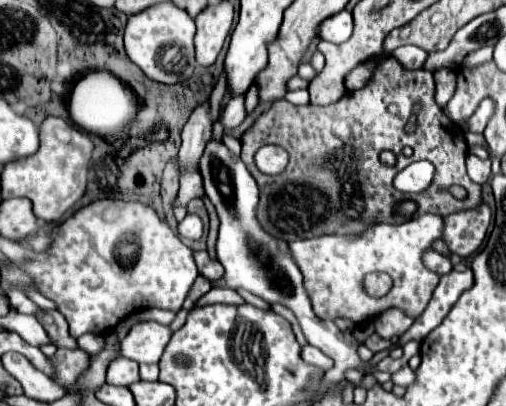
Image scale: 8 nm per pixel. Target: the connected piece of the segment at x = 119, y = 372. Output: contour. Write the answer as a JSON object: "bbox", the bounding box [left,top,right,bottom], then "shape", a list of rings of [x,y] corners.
{"bbox":[106,356,140,386],"shape":[[[124,356],[116,358],[110,362],[108,366],[108,374],[106,374],[106,382],[114,384],[114,386],[130,386],[134,382],[140,380],[138,374],[138,362],[132,362]]]}

